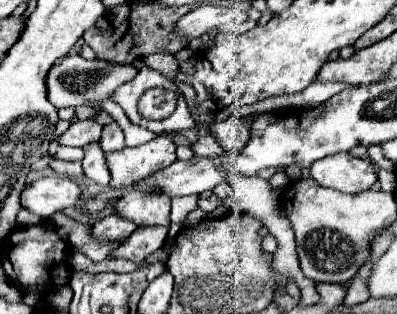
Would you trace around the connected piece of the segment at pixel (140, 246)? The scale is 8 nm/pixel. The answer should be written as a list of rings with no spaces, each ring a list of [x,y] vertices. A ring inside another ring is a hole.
[[[149,226],[149,228],[137,228],[123,246],[119,246],[113,256],[115,258],[127,258],[133,262],[145,260],[149,254],[157,252],[167,238],[165,226]]]

